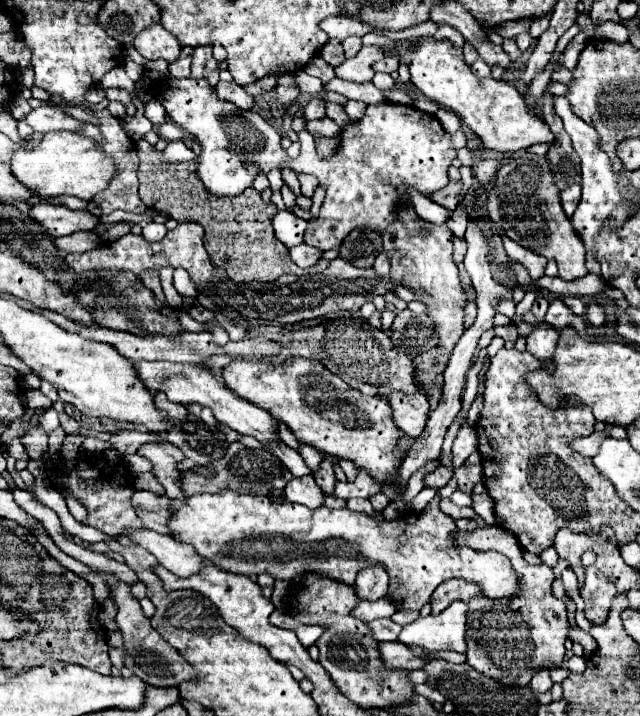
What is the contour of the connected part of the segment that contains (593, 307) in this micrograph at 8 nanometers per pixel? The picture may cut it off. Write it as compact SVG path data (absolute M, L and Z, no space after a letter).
M590 302L590 306L586 308L586 316L588 316L588 322L592 326L604 326L606 324L604 308L600 308L600 304L596 304L596 302Z

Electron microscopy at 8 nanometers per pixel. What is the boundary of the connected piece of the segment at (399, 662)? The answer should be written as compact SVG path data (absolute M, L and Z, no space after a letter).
M382 642L380 652L382 652L382 662L388 668L400 668L400 670L418 670L424 666L424 662L430 660L430 652L416 656L408 646L400 642Z

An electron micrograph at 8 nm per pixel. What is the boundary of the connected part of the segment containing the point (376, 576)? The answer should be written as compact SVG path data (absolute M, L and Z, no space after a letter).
M378 564L370 566L370 568L360 572L354 586L356 586L358 598L366 598L370 602L386 598L386 594L388 594L388 574Z

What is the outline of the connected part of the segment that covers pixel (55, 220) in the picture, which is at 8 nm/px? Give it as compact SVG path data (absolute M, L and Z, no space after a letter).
M40 202L30 210L30 216L44 224L48 232L52 232L54 238L58 236L68 236L74 232L90 232L98 226L98 218L92 216L90 212L80 212L80 210L70 210L64 204L50 204L50 202Z

